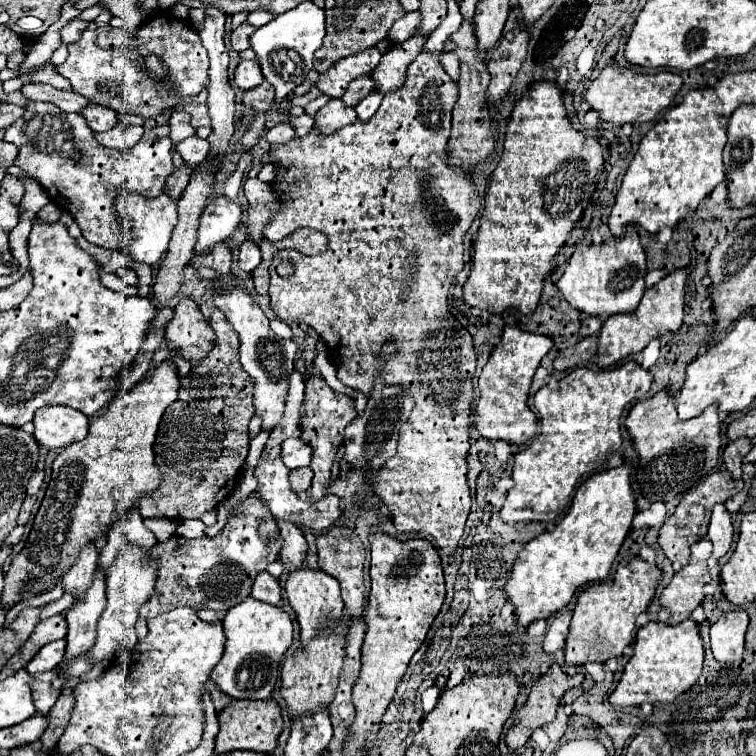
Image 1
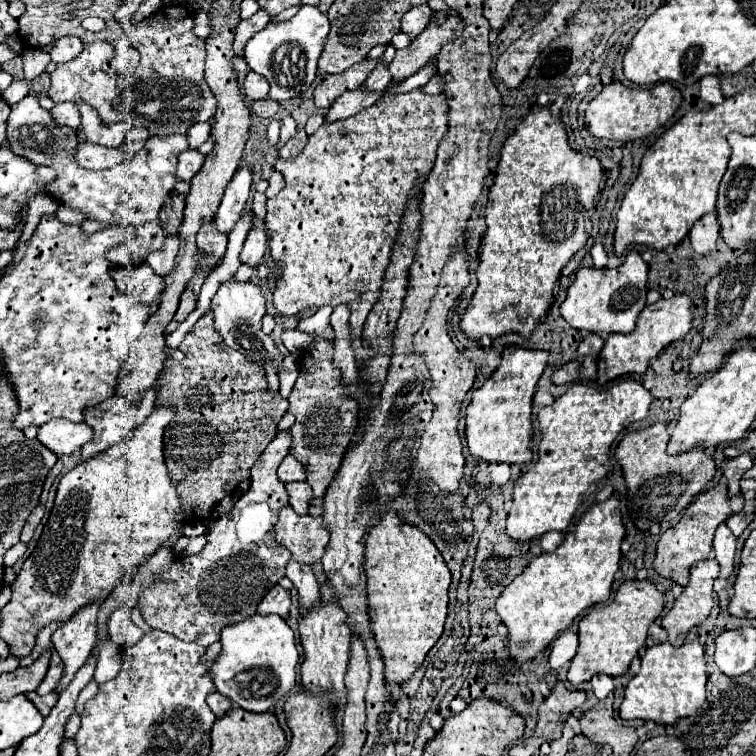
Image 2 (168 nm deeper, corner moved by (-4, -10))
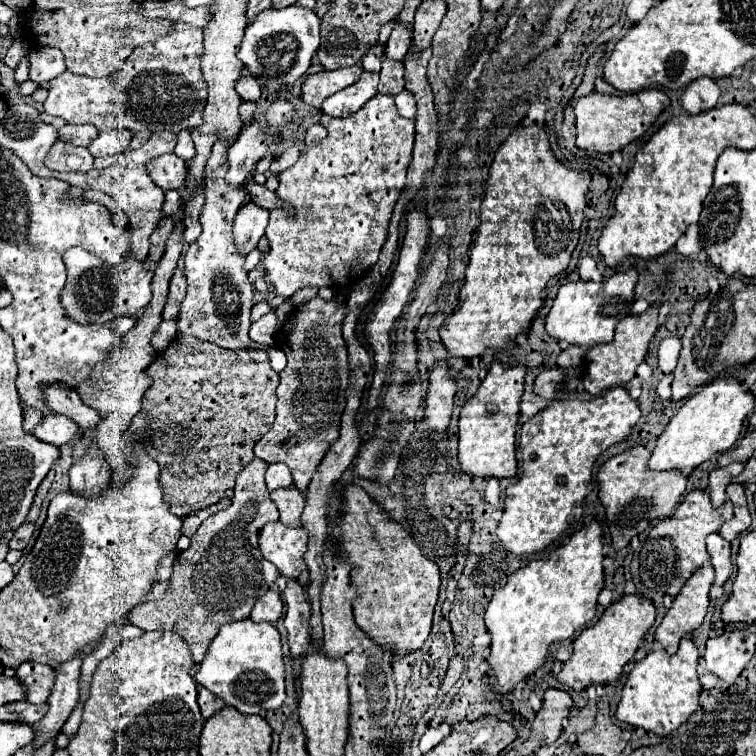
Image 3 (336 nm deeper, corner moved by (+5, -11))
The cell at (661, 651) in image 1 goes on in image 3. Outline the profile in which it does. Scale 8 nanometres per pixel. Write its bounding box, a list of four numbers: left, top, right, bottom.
[615,638,701,738]

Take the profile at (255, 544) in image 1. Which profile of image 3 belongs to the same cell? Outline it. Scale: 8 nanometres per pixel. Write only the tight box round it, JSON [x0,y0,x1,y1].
[129,458,279,664]

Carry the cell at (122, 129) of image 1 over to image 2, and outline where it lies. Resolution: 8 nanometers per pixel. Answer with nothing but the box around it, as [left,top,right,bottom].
[76,141,124,169]

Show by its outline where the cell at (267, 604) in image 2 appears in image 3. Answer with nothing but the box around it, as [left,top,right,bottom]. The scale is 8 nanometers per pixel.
[251,588,283,624]

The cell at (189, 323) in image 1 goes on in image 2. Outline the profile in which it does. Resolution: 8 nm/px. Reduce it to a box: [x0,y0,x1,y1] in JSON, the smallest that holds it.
[166,289,196,333]

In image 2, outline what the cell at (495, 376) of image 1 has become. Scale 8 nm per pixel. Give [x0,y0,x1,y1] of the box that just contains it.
[466,345,548,463]

